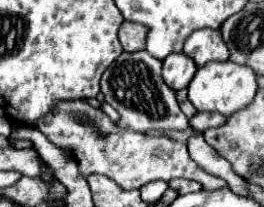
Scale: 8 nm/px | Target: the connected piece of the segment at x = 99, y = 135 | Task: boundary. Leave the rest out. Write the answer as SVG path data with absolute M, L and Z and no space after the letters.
M68 100L56 106L56 112L48 114L36 128L56 146L70 148L78 162L78 170L84 178L92 174L102 174L114 180L124 190L136 190L152 180L172 180L172 178L190 178L204 184L206 190L216 190L226 186L218 176L204 172L188 154L186 144L174 142L166 136L148 136L138 132L116 130L116 124L98 108L92 108L84 100Z

